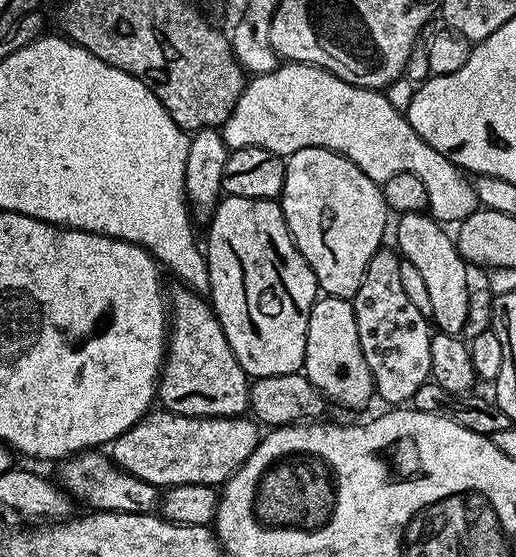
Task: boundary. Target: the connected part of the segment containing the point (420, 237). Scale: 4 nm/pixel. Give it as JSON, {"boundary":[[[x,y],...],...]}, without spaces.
{"boundary":[[[422,211],[399,215],[397,221],[399,221],[399,224],[396,227],[394,224],[393,235],[395,231],[395,239],[399,242],[399,247],[397,246],[398,254],[413,263],[414,268],[421,273],[425,285],[428,286],[430,304],[433,305],[431,319],[434,326],[442,334],[459,335],[466,323],[466,314],[469,310],[470,290],[469,284],[467,285],[467,270],[469,270],[469,267],[459,255],[459,250],[455,247],[454,238],[450,234],[447,236],[448,228],[444,224],[438,223],[436,219],[431,218],[430,214]]]}

